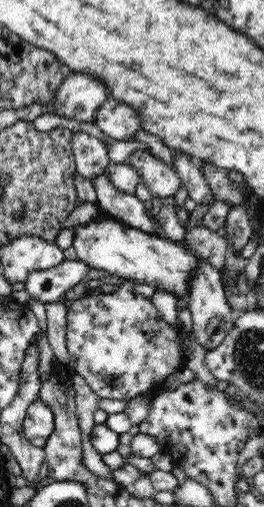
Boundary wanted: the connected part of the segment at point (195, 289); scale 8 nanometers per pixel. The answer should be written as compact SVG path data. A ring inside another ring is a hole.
M181 239L182 246L187 251L192 251L192 256L196 259L194 270L188 275L186 289L188 294L189 309L192 313L192 332L196 335L197 341L209 351L212 350L231 331L235 319L233 319L232 309L227 303L226 292L222 286L220 270L213 267L203 256L197 254L185 239Z

